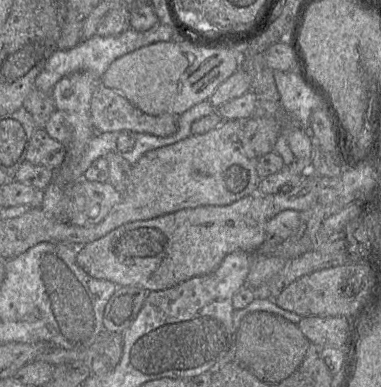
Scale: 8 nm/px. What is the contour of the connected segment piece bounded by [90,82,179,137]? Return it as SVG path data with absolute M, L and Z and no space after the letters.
M100 82L93 91L90 103L90 116L94 129L98 133L133 131L146 133L157 137L167 137L174 134L178 128L178 116L163 114L151 116L134 107L122 94L106 87Z

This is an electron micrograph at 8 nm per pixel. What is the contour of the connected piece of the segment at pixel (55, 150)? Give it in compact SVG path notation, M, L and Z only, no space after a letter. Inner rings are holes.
M37 128L31 138L26 160L34 165L58 170L65 162L67 147Z

